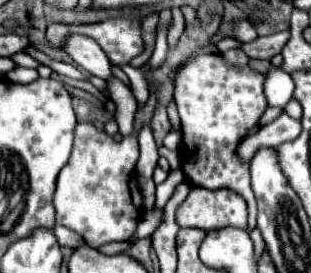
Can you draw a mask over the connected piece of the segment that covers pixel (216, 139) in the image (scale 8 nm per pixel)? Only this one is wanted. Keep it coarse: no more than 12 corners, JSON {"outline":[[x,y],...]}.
{"outline":[[199,56],[177,74],[181,168],[233,190],[257,226],[235,150],[267,108],[265,74]]}

